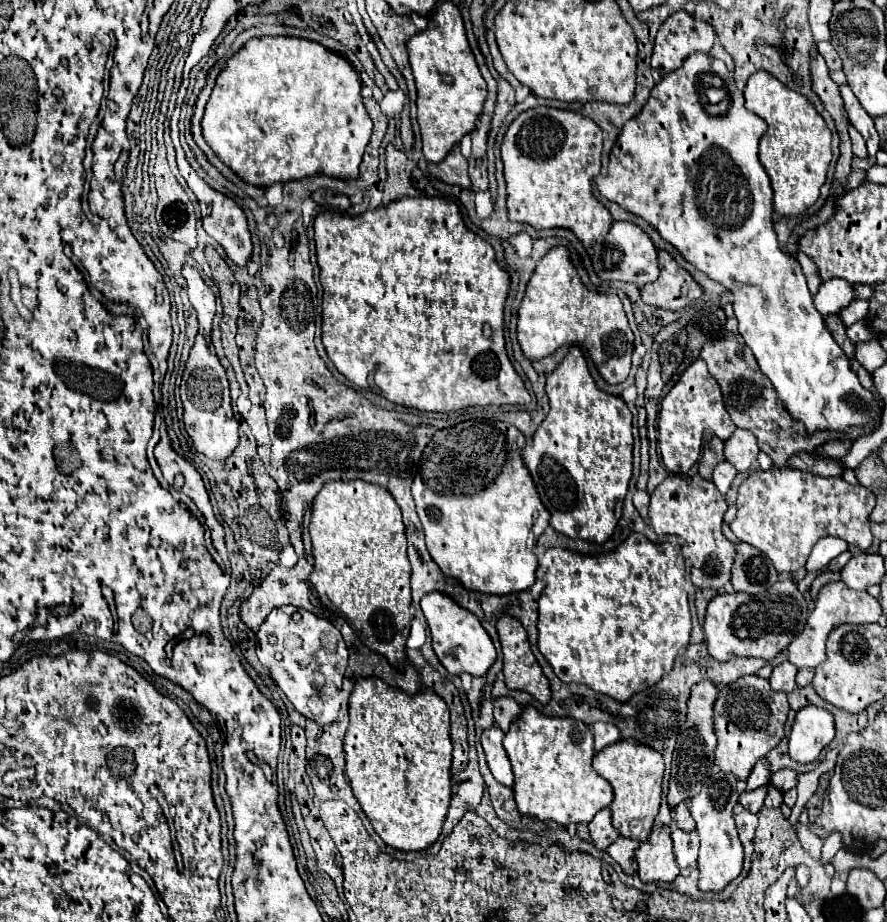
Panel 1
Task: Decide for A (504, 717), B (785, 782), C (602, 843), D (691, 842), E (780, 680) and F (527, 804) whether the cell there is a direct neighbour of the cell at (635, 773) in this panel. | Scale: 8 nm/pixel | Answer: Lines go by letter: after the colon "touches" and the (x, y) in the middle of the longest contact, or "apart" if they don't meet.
A: apart
B: apart
C: touches (612, 822)
D: apart
E: apart
F: touches (604, 779)

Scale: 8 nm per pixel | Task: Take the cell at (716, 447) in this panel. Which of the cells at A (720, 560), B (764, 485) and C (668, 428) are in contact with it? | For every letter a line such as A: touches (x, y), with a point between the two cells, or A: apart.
A: touches (701, 475)
B: apart
C: touches (699, 456)

